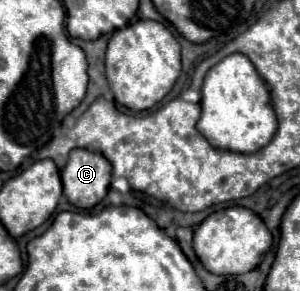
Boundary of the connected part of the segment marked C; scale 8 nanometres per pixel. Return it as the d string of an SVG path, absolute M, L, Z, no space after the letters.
M88 149L70 151L68 163L62 169L66 199L80 209L94 207L108 193L110 173L112 167L104 155Z

